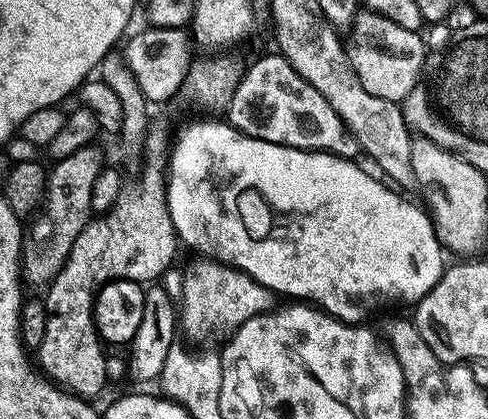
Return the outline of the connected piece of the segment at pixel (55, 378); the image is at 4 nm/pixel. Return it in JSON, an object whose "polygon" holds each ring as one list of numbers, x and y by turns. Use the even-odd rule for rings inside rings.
{"polygon":[[149,165,141,177,141,191,122,192,112,213,98,216,83,227,79,239,71,247,63,267,57,272,54,281,50,281,44,290,43,300,47,323,43,331,43,343,35,351,35,361,41,364,40,372,54,385,75,394,77,397,94,399,107,386,105,376,106,350,103,348,101,335,93,318,93,303,97,293,108,281,136,281,138,283,153,283,156,277,164,275,173,256,179,250,177,232,169,218,169,208,165,198,166,178,163,169,157,165]]}

